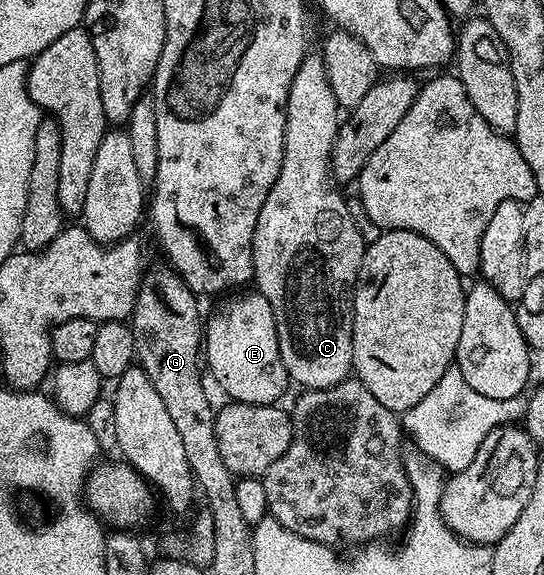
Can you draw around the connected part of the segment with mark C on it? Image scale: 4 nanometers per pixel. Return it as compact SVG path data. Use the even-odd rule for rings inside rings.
M309 51L302 66L298 66L298 74L294 74L294 82L290 82L288 95L288 113L286 114L286 134L284 135L284 153L282 166L274 186L270 186L270 194L266 194L266 202L262 202L262 210L258 210L258 226L254 226L254 242L252 243L252 270L254 284L259 293L270 302L276 315L277 338L280 343L281 360L288 372L288 379L293 385L301 384L301 389L329 388L338 386L338 382L349 379L352 372L352 317L350 315L350 297L354 285L360 275L360 267L364 261L366 247L362 234L358 234L358 226L354 226L354 218L350 218L350 210L345 193L340 193L337 181L332 178L332 147L340 129L342 109L334 98L334 90L330 90L330 82L326 78L324 57L319 51Z

